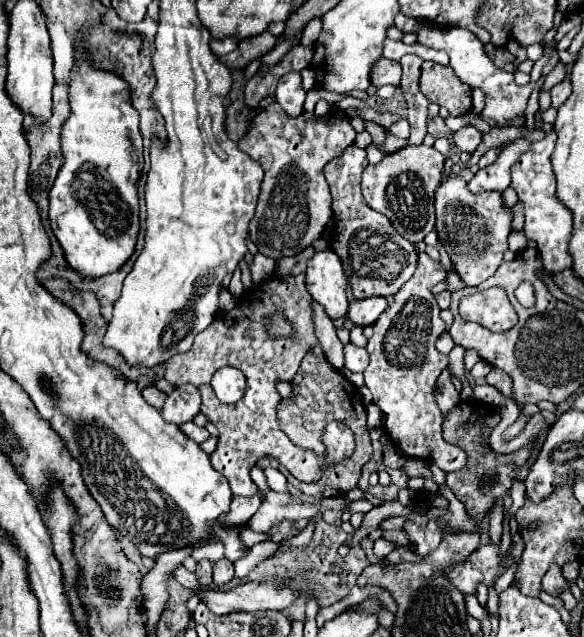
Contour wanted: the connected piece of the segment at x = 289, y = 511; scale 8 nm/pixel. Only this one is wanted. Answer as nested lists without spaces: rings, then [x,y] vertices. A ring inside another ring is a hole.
[[[259,467],[251,469],[251,479],[255,481],[255,485],[259,487],[259,491],[265,491],[265,501],[261,503],[259,511],[249,519],[249,529],[257,531],[257,533],[267,533],[267,529],[275,523],[279,523],[279,519],[311,519],[313,515],[317,515],[317,511],[327,511],[327,509],[339,509],[345,507],[341,497],[333,497],[333,499],[323,499],[321,503],[305,503],[299,497],[293,495],[283,495],[283,493],[275,493],[267,487],[265,483],[265,475]]]

